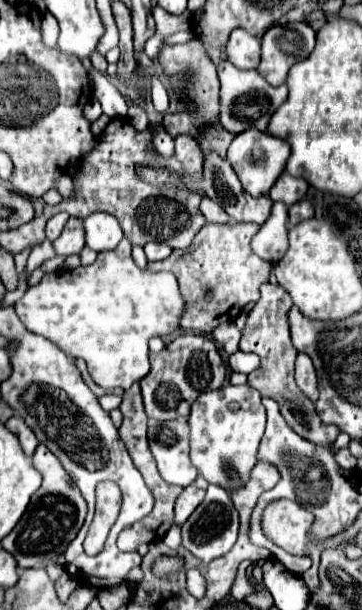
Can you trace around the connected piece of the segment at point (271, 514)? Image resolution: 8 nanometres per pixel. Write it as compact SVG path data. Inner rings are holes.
M273 500L267 504L263 516L261 516L261 526L263 526L263 532L265 536L277 544L279 548L291 552L291 554L307 554L311 556L313 560L313 566L303 572L303 580L307 584L307 588L313 592L319 584L319 578L317 578L317 566L319 566L319 556L321 552L325 550L325 544L309 544L309 528L313 524L313 514L307 512L305 508L297 506L297 502L291 502L291 500Z

